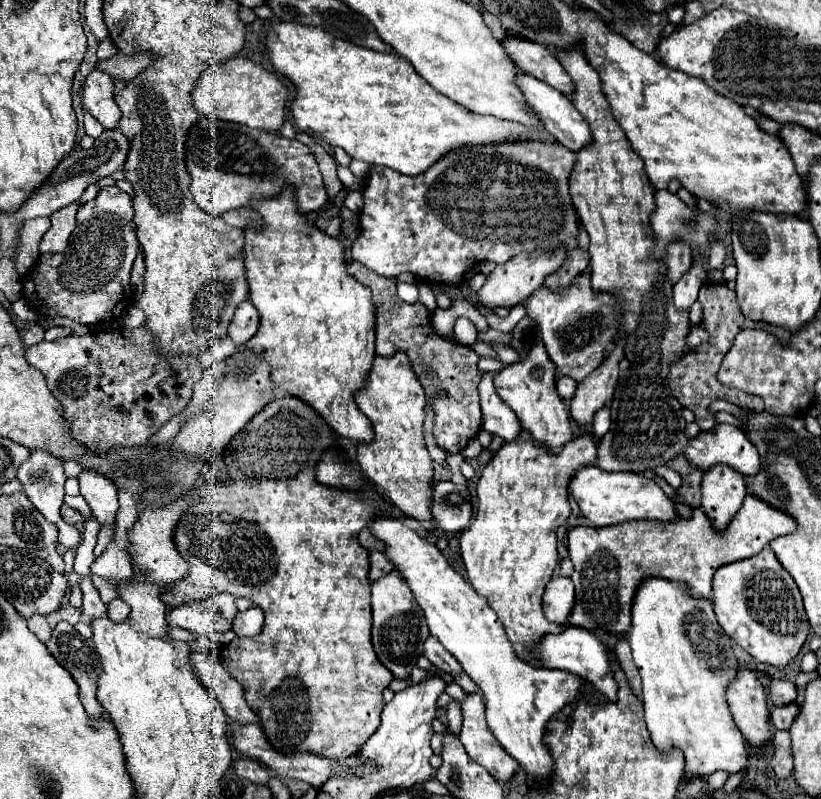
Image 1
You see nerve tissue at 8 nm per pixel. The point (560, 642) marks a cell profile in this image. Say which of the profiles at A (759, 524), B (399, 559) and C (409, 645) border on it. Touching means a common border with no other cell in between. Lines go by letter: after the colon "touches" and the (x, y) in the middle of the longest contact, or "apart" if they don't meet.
A: touches (577, 626)
B: touches (564, 670)
C: apart

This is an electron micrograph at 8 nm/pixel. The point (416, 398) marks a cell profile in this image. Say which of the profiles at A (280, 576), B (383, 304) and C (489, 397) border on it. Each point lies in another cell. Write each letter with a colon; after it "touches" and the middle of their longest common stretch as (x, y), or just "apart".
A: touches (375, 488)
B: touches (411, 368)
C: apart

